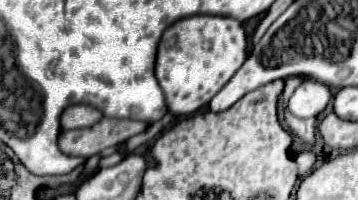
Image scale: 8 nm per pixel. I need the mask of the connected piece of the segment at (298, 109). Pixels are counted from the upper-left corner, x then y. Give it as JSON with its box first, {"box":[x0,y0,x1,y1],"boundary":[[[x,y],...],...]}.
{"box":[289,80,331,118],"boundary":[[[303,80],[289,100],[289,110],[299,118],[313,118],[325,110],[329,100],[331,100],[331,92],[325,84]]]}

